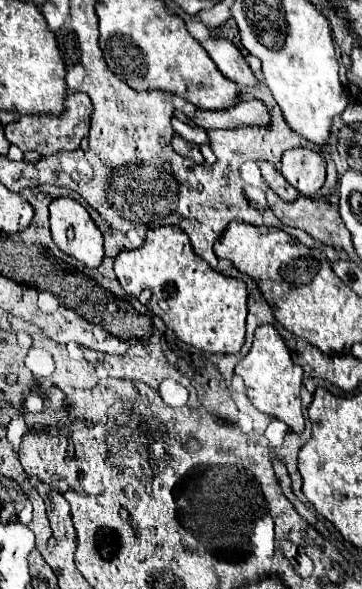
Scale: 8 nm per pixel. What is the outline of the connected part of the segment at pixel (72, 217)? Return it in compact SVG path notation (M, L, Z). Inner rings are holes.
M54 198L50 202L50 228L58 248L88 268L98 268L104 256L102 232L74 198Z

